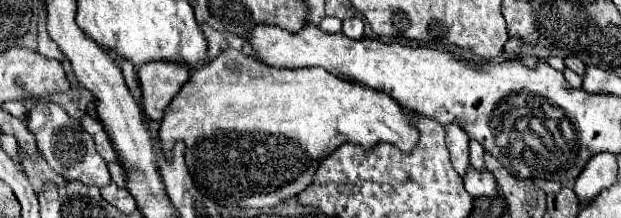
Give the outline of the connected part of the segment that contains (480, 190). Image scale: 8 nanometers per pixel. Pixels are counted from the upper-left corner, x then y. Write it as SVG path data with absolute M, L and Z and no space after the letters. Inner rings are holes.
M469 167L467 173L463 175L463 181L465 181L465 189L471 193L471 197L489 197L489 199L497 197L495 177L487 169Z

